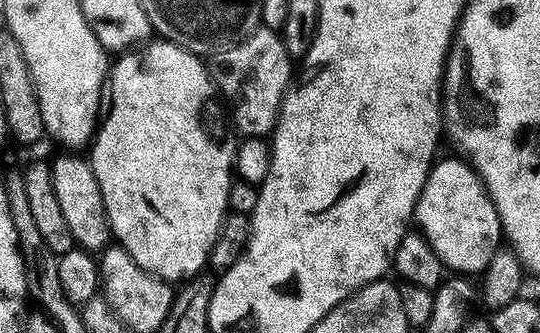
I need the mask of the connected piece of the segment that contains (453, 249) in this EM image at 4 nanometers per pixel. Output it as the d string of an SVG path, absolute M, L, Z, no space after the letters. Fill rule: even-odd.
M441 159L428 176L416 207L415 223L434 246L445 269L468 278L479 277L502 247L500 215L472 165L463 159Z

